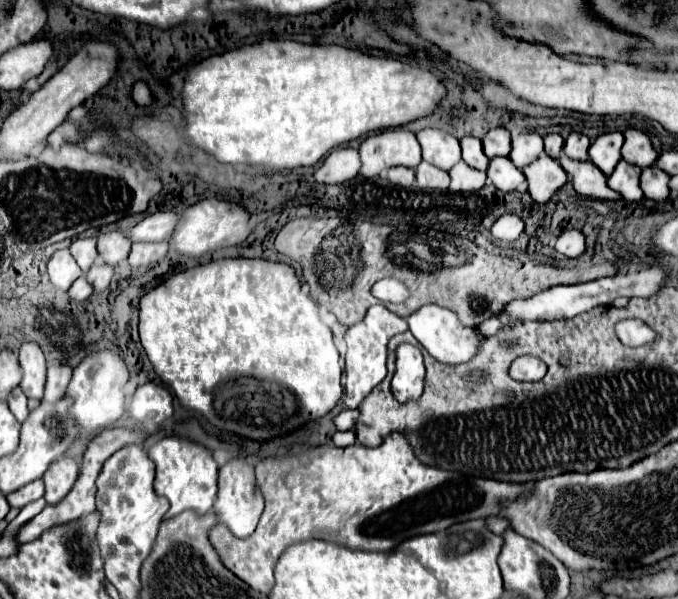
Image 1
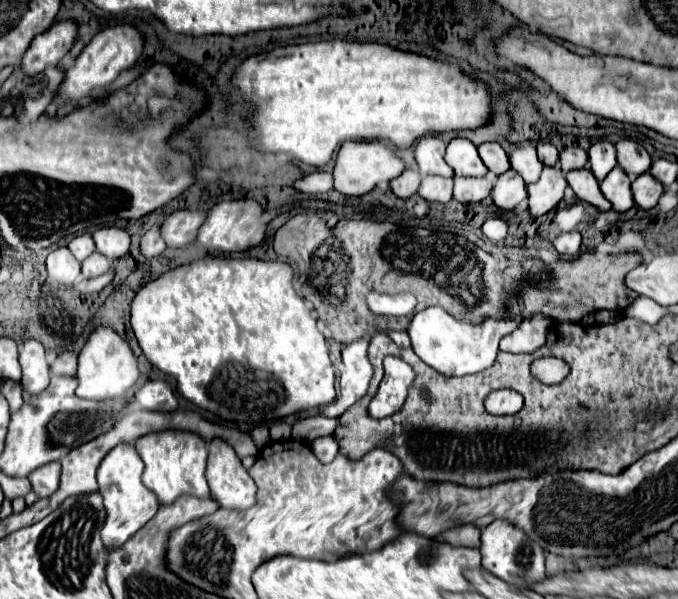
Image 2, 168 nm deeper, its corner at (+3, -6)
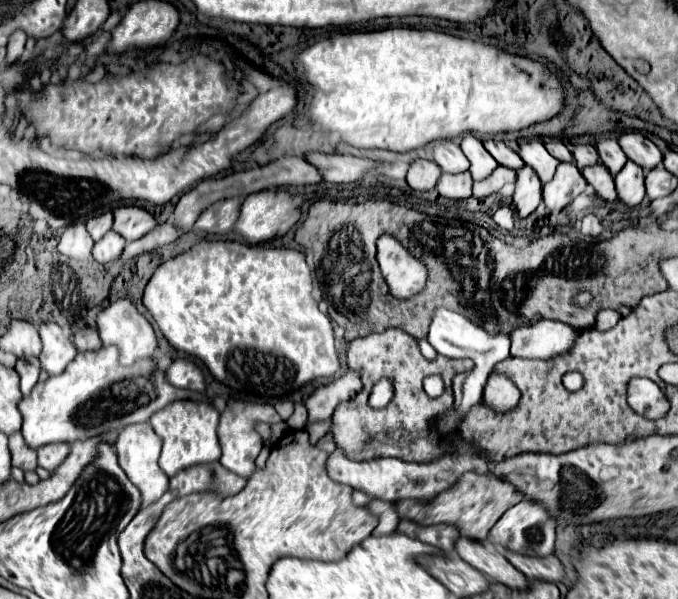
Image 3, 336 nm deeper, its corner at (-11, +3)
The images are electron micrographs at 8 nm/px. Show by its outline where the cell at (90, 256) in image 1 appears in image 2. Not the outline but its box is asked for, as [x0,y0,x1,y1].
[68,235,94,261]

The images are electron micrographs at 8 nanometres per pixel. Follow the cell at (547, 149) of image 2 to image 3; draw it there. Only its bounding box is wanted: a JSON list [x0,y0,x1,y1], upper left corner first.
[544,138,574,162]

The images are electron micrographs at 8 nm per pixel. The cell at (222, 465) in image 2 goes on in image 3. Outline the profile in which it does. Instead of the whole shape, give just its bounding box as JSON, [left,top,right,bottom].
[218,400,282,476]

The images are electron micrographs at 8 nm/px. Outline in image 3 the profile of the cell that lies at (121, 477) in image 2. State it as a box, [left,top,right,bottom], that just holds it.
[114,422,168,506]

